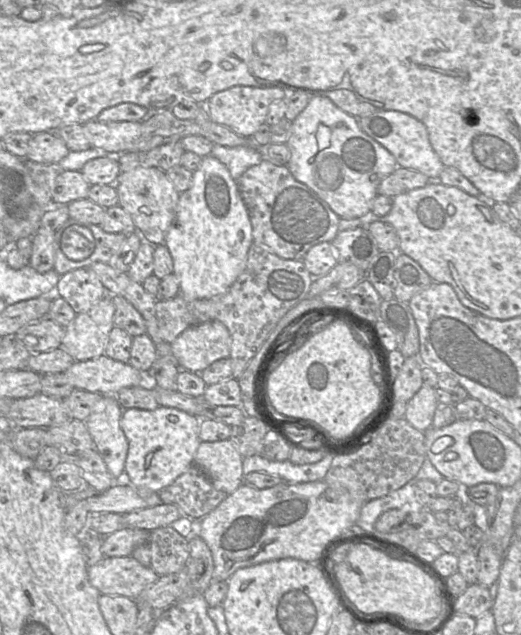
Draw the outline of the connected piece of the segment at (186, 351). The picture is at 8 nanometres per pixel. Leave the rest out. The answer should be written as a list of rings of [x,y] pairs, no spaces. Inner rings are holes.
[[[218,320],[190,326],[172,343],[173,359],[180,369],[201,373],[213,362],[230,356],[231,336]]]

